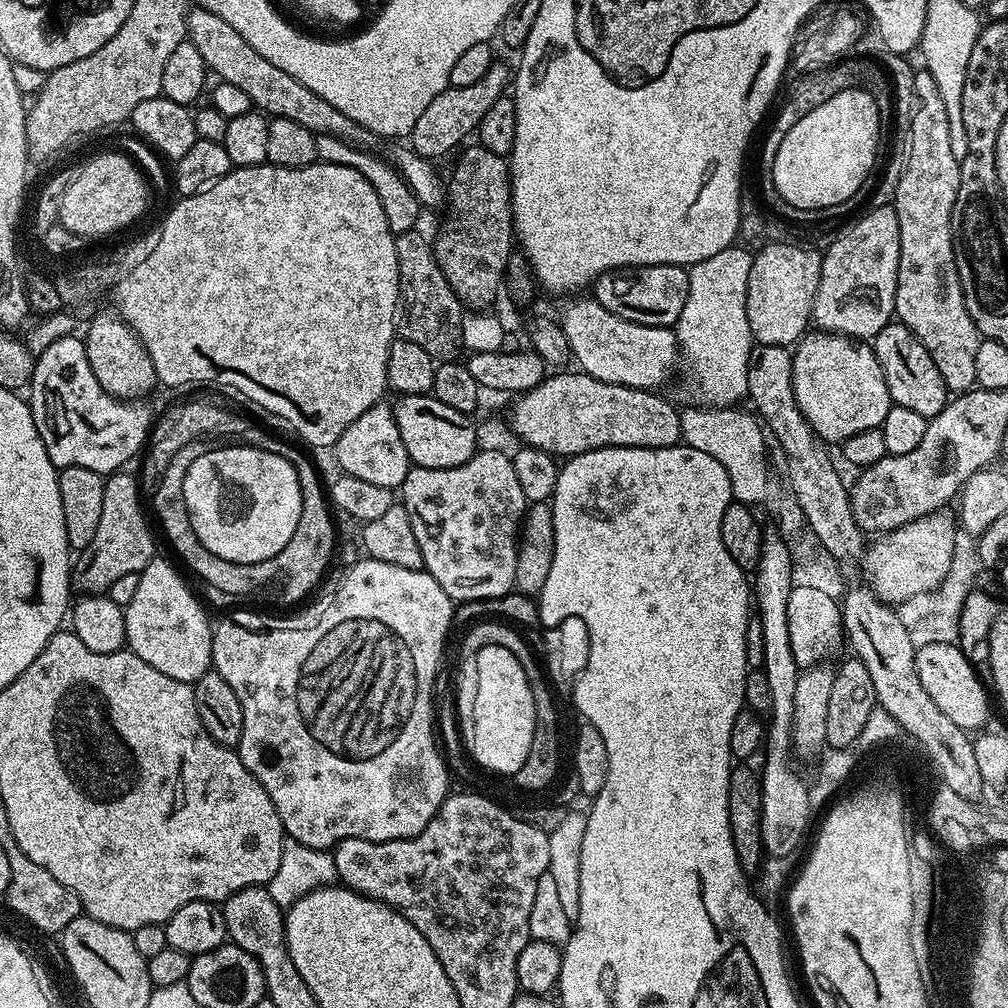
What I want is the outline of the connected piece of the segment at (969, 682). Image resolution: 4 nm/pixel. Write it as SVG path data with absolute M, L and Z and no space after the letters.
M930 642L930 646L917 648L916 665L918 679L922 681L926 694L930 694L931 700L938 705L938 710L942 710L942 714L946 714L950 722L965 730L984 728L982 726L988 720L989 689L985 681L981 680L972 669L972 664L962 654L959 644Z

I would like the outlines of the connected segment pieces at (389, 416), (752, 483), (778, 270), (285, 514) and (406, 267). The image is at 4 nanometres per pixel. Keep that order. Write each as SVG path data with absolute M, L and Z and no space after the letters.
M381 402L370 406L366 414L361 414L355 422L350 422L342 438L338 438L334 445L334 453L336 452L336 464L343 475L362 478L362 482L396 490L404 483L410 461L392 408L386 405L387 403Z
M744 406L691 407L685 407L680 413L680 439L689 448L702 450L702 454L710 454L710 458L722 462L726 478L730 478L733 501L757 506L778 499L780 484L772 477L772 468L768 465L768 448L764 445L766 432L761 421L747 407L744 409Z
M770 242L753 255L748 279L746 318L750 318L750 330L755 343L788 348L809 331L812 303L818 290L821 270L821 253L812 248L803 248L800 244Z
M213 447L190 466L185 478L186 510L198 542L210 554L239 564L266 562L290 542L302 514L302 490L295 466L280 452L239 447Z
M420 230L401 232L396 236L396 253L400 275L399 335L422 346L422 350L426 350L426 354L430 354L433 360L451 361L455 357L452 355L462 348L460 339L466 312L450 282L446 282L446 274L442 274L438 266L433 241L427 240Z

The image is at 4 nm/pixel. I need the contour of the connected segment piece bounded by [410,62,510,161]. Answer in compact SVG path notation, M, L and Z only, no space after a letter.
M496 62L490 70L486 70L485 76L480 81L474 82L474 86L457 88L449 86L446 90L442 90L442 94L438 94L434 102L426 106L426 111L418 117L418 122L410 126L410 137L412 136L410 147L419 156L425 156L431 161L435 161L436 156L446 155L447 152L455 153L465 143L463 140L471 132L473 135L479 129L486 110L490 110L490 106L494 106L494 102L498 102L498 98L505 95L507 88L504 87L507 84L509 87L510 68L508 72L506 65Z

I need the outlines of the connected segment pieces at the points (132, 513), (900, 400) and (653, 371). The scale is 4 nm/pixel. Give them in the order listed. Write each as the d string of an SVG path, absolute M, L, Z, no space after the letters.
M121 470L109 475L104 482L102 494L102 522L90 546L86 546L75 557L74 567L70 572L70 584L77 593L98 596L107 593L118 578L126 574L140 572L157 555L156 544L152 541L152 532L148 529L148 520L144 517L144 508L140 505L141 485L137 477Z
M899 322L887 324L871 341L878 362L882 366L882 374L886 378L886 390L890 390L893 404L906 406L906 410L914 410L929 418L948 405L950 393L946 382L942 382L942 374L938 374L938 366L934 366L934 358L918 342L918 338L910 329Z
M572 298L568 305L564 308L564 313L558 316L558 323L561 330L566 336L566 342L569 344L569 353L571 359L576 359L575 367L579 371L590 374L590 378L598 378L602 382L610 382L618 386L630 386L631 388L647 388L649 390L663 389L663 384L667 382L672 376L672 371L676 368L676 356L678 360L678 345L676 343L676 334L671 327L659 328L658 326L642 326L638 322L630 322L626 318L618 318L618 314L614 314L610 310L606 310L606 306L602 306L595 298L588 298L588 300L576 300L580 298Z

